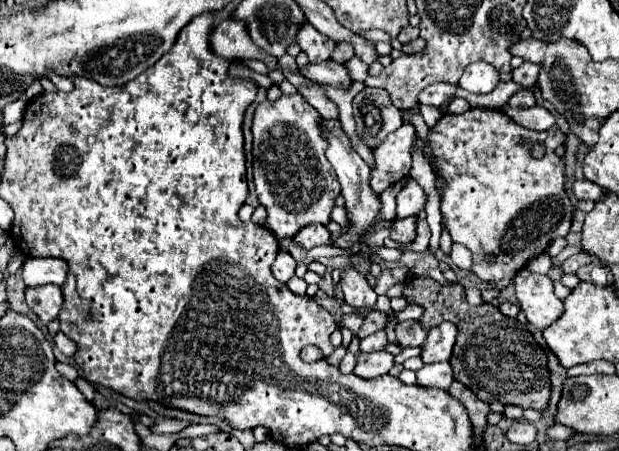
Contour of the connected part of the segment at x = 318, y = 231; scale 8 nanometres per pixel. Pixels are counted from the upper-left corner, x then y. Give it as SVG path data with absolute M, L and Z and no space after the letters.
M307 225L305 229L301 229L295 239L301 243L301 247L311 249L317 245L329 245L331 243L331 233L323 227L323 225Z

